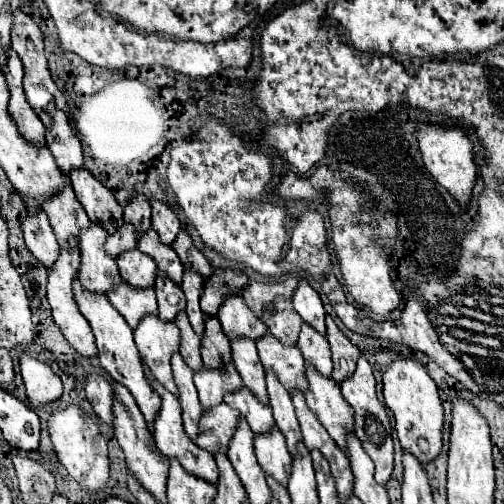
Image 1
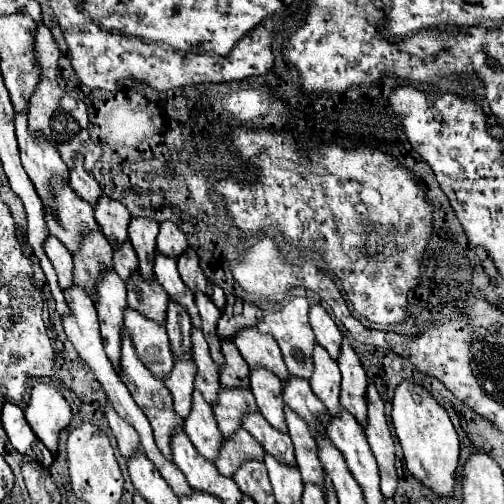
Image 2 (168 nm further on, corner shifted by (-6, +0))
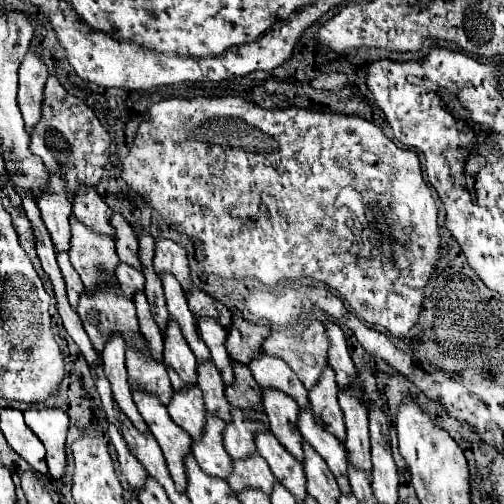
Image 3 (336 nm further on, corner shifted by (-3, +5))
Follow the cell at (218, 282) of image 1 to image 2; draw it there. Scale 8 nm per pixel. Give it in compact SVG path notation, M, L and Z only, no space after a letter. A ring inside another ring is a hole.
M228 295L226 297L226 307L218 319L218 337L220 339L230 339L240 327L250 327L250 325L256 325L262 315L260 313L250 313L250 309L242 309L242 313L236 313L236 297Z

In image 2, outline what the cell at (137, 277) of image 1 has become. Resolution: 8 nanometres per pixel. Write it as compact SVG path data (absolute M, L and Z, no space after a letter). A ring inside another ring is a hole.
M136 269L130 279L126 281L128 289L128 305L142 315L164 323L166 319L166 305L168 305L168 293L164 287L160 287L158 279L146 281L140 271Z

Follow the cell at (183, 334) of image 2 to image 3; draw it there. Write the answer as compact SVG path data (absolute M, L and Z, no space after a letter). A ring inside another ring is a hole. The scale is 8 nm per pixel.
M169 322L165 332L165 354L163 364L169 372L173 390L181 390L181 386L197 386L197 364L195 356L185 346L185 338L177 328L177 322Z

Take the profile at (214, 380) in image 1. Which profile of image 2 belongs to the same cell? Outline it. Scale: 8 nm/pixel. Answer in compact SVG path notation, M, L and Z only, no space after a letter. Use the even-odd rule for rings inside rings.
M224 387L218 393L218 401L216 405L212 405L216 423L222 431L224 437L230 437L242 423L242 415L248 411L254 411L256 403L254 403L254 395L250 389L246 387Z

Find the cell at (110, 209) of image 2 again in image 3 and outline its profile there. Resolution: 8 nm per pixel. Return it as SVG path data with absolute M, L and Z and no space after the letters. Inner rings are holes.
M113 214L111 224L115 228L115 244L117 244L117 254L121 258L121 262L141 270L141 262L139 262L139 238L133 232L133 228L127 224L127 220L121 214Z

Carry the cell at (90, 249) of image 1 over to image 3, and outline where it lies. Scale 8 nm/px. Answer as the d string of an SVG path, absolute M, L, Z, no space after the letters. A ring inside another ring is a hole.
M113 334L109 338L109 342L105 344L105 350L101 352L101 360L103 360L105 376L111 384L113 398L115 398L117 406L133 422L133 426L137 426L137 430L141 430L145 434L147 432L145 420L137 412L137 406L135 406L135 402L131 398L131 392L129 392L127 372L125 372L125 342L119 334Z

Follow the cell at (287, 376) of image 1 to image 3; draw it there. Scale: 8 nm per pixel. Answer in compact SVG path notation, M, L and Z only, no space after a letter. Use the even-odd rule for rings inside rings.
M309 408L301 410L301 414L299 414L299 430L301 430L303 438L317 450L317 454L321 454L321 458L325 458L329 470L337 478L337 484L339 484L341 492L351 494L349 478L347 478L345 446L333 434L329 434L325 428L321 428L313 420L313 412Z

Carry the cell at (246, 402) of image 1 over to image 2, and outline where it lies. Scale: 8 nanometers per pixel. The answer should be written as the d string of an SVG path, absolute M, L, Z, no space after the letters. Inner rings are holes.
M248 411L242 417L242 427L246 431L250 431L250 435L254 435L256 441L260 441L260 445L264 447L266 453L274 455L276 459L280 459L284 463L296 465L294 447L292 447L290 435L274 429L258 411Z

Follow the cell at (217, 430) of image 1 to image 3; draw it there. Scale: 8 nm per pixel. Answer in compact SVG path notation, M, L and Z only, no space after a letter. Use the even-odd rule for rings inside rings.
M255 454L251 458L239 460L233 464L233 474L227 478L227 484L233 492L241 492L245 488L257 488L263 490L269 496L269 490L273 490L273 472L269 470L267 462Z

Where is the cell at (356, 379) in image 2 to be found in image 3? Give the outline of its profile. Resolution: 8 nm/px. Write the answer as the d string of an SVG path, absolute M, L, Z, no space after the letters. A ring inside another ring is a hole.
M341 390L339 392L339 406L345 416L347 426L347 440L345 450L347 458L357 470L365 470L371 478L371 452L369 452L369 420L367 408L357 400L357 390Z

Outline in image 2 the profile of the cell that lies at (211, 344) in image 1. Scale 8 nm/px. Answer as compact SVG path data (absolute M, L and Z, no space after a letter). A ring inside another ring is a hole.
M222 339L222 355L224 355L224 367L220 369L220 383L222 387L248 387L250 379L250 367L244 363L244 357L240 351L236 351L236 345L232 341Z

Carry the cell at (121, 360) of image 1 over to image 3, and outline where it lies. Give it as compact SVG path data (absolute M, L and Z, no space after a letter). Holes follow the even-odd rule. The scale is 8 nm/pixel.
M133 392L133 400L137 404L139 414L147 422L151 434L161 446L171 478L175 482L177 492L185 492L187 474L185 474L185 456L191 452L191 438L181 430L167 414L167 408L159 402L157 396L147 392Z

